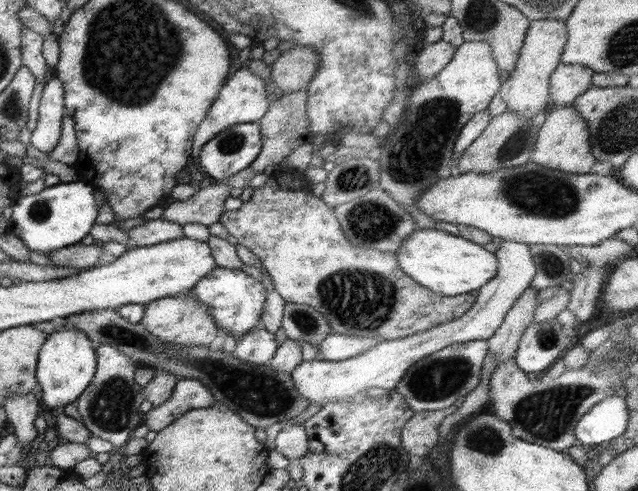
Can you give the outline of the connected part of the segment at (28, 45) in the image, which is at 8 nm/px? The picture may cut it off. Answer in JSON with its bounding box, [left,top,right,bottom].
[20,26,47,82]

